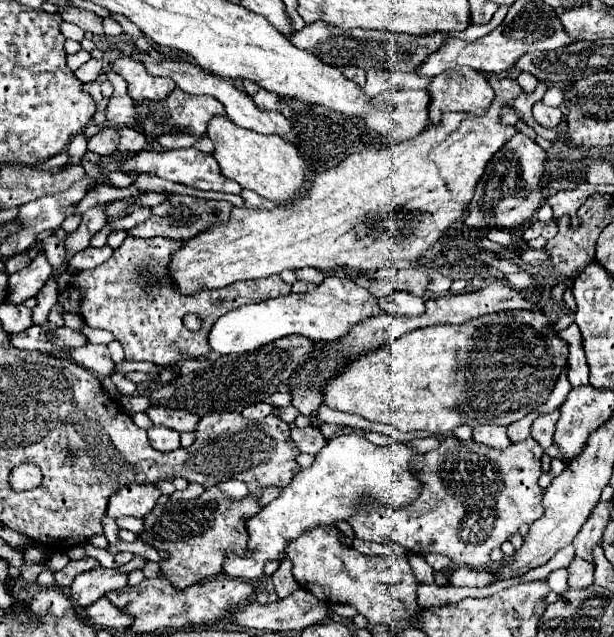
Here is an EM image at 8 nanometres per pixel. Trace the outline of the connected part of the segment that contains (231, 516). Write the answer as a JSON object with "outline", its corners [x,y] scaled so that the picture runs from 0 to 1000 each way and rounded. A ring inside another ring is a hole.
{"outline":[[[344,765],[311,790],[275,786],[272,793],[252,793],[249,802],[233,812],[236,837],[230,837],[226,846],[256,862],[262,859],[275,865],[279,874],[275,881],[262,884],[262,896],[272,903],[282,922],[301,925],[331,909],[363,903],[363,884],[370,871],[379,868],[386,874],[406,874],[412,868],[402,856],[406,840],[396,818],[422,802],[425,799],[415,780],[402,777],[396,786],[376,790],[376,783],[370,783],[353,765]]]}

